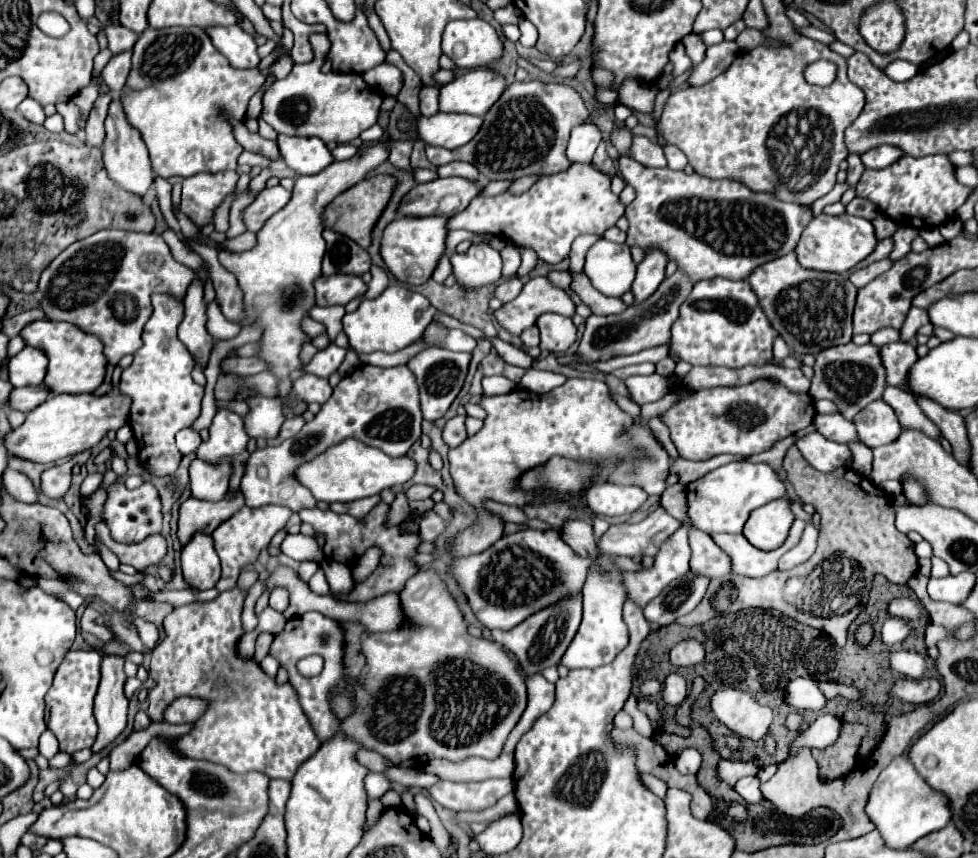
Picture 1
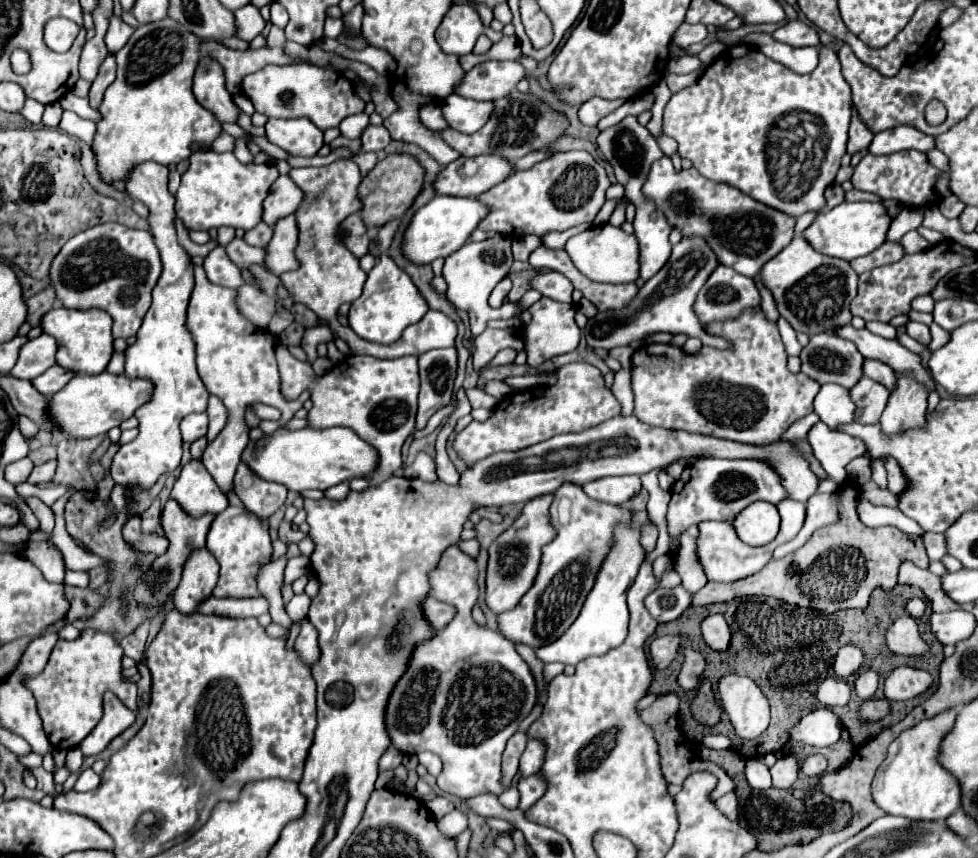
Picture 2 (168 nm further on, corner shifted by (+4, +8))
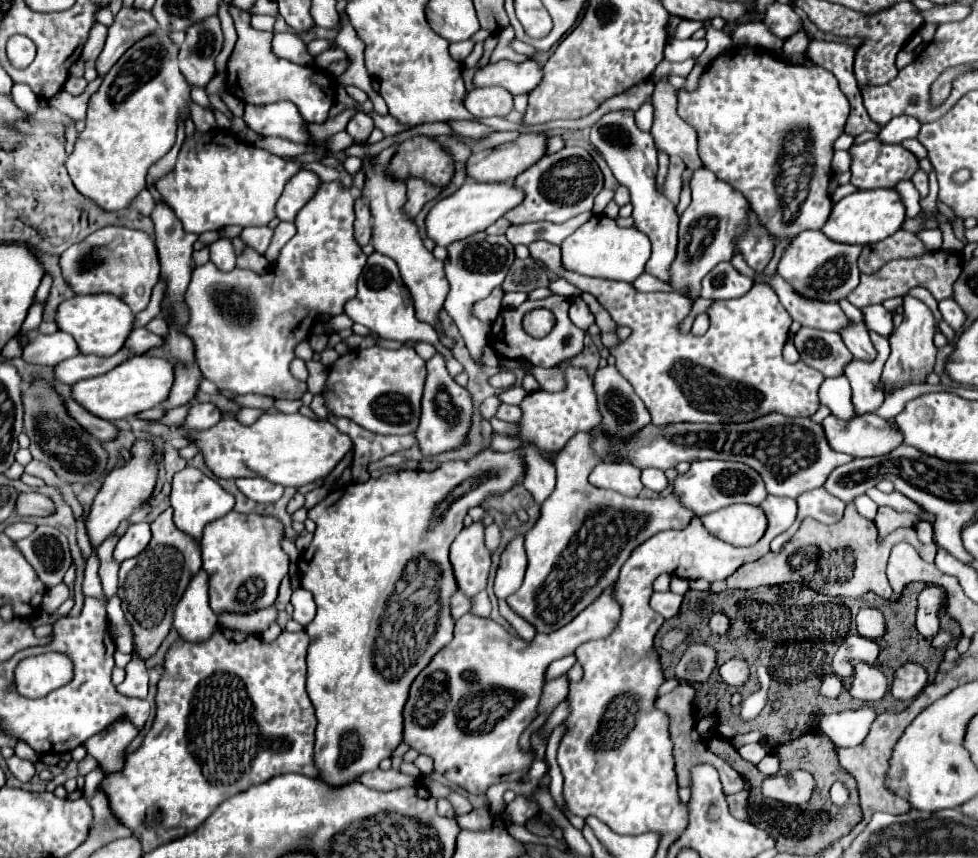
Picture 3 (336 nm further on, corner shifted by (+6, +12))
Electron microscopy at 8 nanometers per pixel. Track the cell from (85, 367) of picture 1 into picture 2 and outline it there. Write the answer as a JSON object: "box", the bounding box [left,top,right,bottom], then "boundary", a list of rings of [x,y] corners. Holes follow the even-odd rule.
{"box":[41,308,113,374],"boundary":[[[57,308],[49,310],[41,318],[41,330],[57,340],[57,366],[75,372],[75,374],[101,374],[113,354],[113,336],[111,336],[111,318],[99,310],[67,310]]]}

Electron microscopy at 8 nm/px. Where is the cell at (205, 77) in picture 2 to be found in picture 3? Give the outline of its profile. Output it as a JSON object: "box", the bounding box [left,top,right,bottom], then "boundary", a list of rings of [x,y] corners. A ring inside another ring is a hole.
{"box":[179,16,223,88],"boundary":[[[209,16],[185,30],[185,42],[181,44],[181,52],[179,52],[179,68],[189,84],[195,84],[201,88],[209,84],[209,80],[215,74],[215,58],[221,52],[221,46],[223,46],[223,30],[217,16]]]}

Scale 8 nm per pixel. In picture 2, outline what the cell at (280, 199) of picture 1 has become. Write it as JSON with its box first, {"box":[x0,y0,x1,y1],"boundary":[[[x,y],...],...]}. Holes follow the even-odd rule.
{"box":[263,176,303,226],"boundary":[[[279,176],[263,200],[263,222],[271,226],[277,218],[293,214],[299,208],[301,200],[303,192],[297,188],[297,184],[291,182],[289,176]]]}

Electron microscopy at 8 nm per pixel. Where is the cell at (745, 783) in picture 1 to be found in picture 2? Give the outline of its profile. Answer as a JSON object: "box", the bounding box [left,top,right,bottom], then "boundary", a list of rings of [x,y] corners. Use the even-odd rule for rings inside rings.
{"box":[745,760,771,790],"boundary":[[[747,760],[745,764],[745,778],[753,790],[767,790],[771,788],[769,768],[759,760]]]}

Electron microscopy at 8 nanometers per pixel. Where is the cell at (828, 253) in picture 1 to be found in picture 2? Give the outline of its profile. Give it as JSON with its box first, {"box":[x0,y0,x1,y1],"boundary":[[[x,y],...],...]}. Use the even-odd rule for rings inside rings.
{"box":[803,202,891,260],"boundary":[[[841,202],[839,206],[825,210],[817,214],[815,222],[803,232],[803,238],[821,254],[853,260],[859,256],[867,256],[875,248],[879,248],[885,242],[885,232],[891,224],[891,218],[887,216],[885,208],[877,202]]]}

